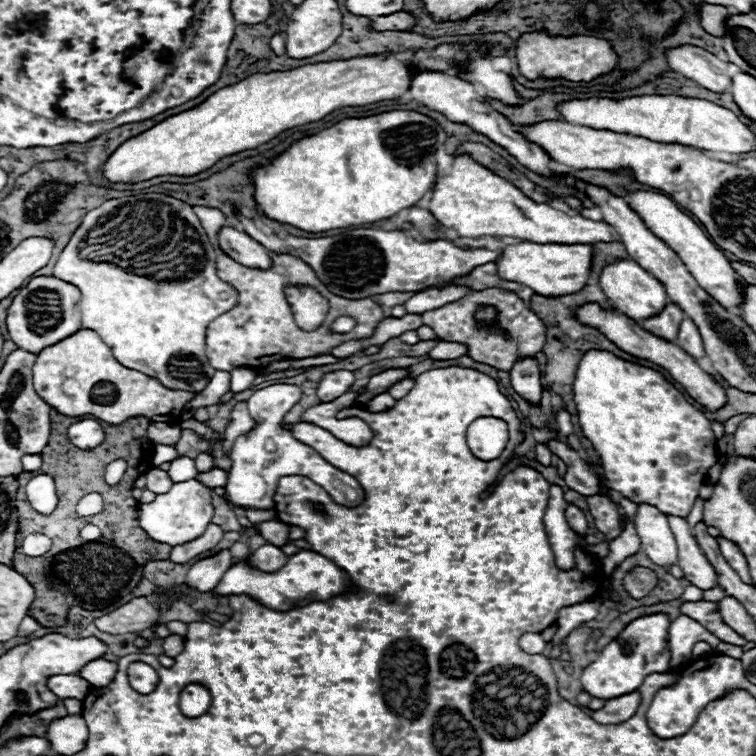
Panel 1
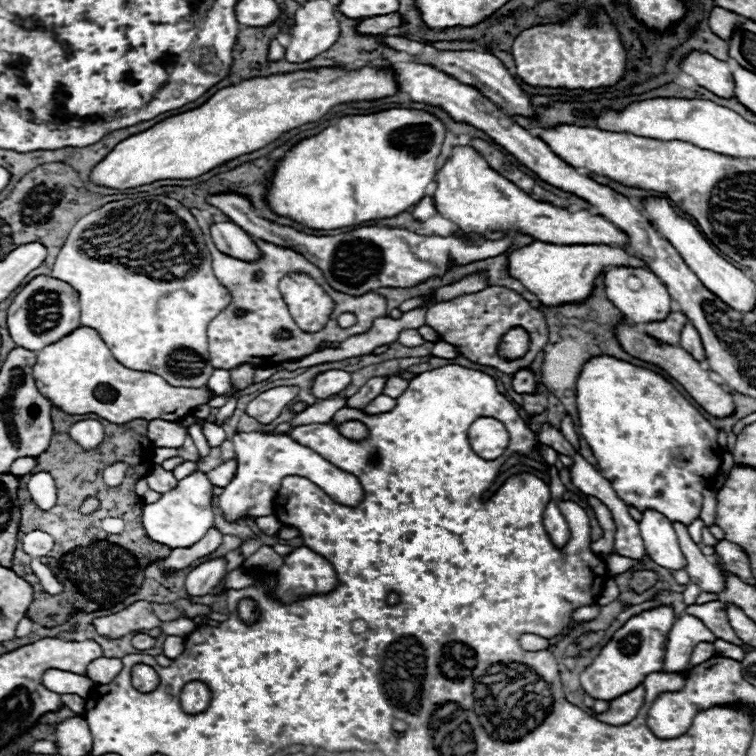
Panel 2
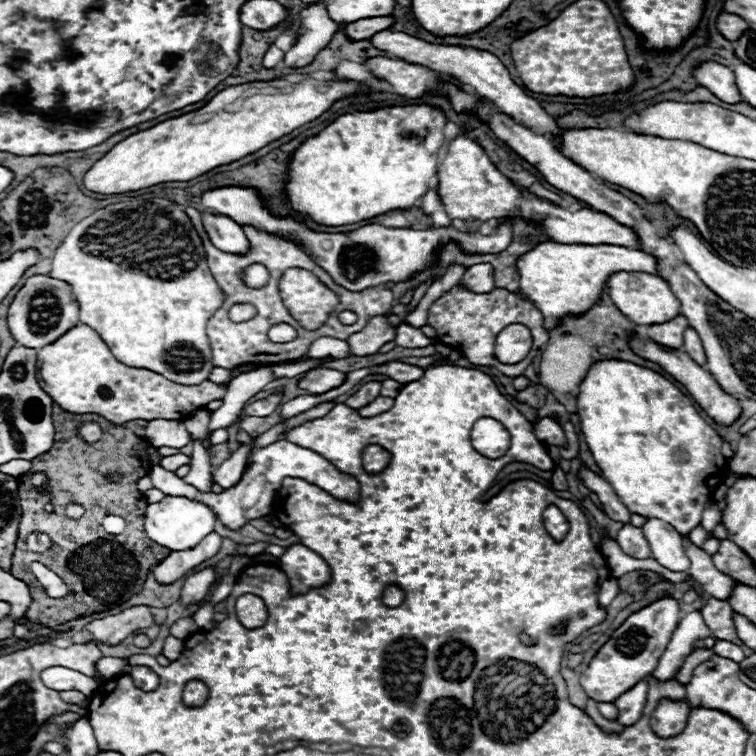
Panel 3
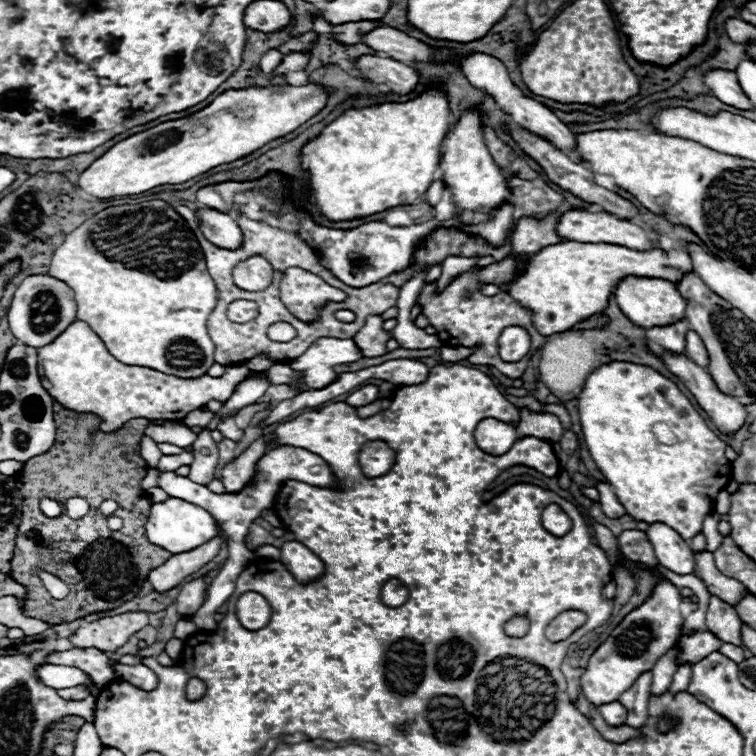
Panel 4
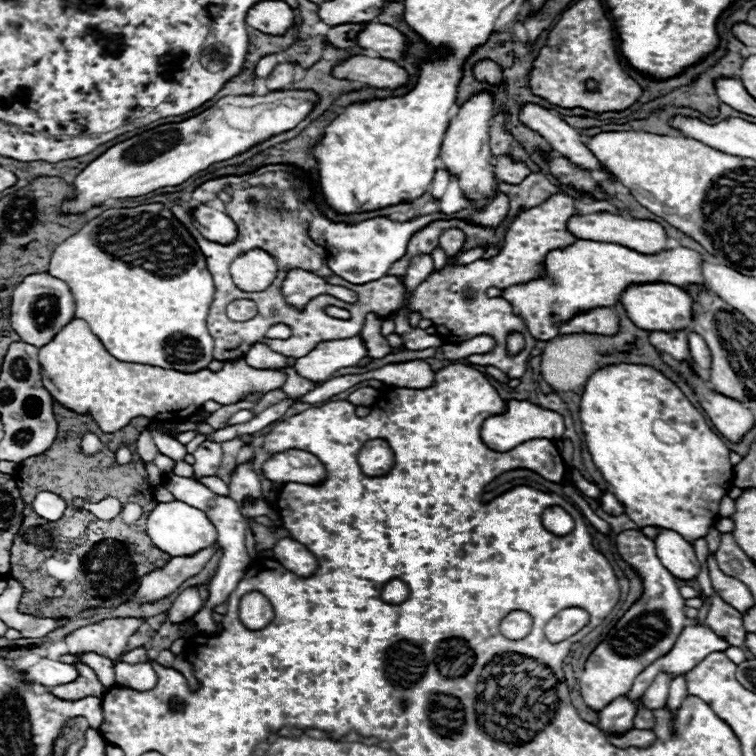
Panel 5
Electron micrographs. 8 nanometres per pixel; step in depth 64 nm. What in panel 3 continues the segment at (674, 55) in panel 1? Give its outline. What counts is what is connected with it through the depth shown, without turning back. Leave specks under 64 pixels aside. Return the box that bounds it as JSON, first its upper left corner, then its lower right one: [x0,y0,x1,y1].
[694,62,742,104]

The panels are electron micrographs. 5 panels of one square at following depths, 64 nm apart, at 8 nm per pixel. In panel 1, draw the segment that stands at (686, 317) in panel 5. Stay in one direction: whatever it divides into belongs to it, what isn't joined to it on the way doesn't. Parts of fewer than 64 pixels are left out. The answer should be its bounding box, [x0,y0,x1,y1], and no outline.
[600,260,668,322]

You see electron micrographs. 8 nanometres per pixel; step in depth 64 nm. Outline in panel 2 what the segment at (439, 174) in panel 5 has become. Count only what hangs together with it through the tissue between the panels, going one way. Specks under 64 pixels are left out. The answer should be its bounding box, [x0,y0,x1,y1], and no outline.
[414,196,436,220]

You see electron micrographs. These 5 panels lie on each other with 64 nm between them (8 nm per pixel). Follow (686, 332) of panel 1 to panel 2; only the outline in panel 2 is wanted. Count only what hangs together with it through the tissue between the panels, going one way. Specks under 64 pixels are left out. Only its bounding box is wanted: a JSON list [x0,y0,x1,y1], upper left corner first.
[680,322,706,362]

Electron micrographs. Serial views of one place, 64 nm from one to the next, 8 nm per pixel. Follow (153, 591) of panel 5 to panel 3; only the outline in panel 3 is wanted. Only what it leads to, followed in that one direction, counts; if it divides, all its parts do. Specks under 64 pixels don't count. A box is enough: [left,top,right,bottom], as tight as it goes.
[152,532,222,586]

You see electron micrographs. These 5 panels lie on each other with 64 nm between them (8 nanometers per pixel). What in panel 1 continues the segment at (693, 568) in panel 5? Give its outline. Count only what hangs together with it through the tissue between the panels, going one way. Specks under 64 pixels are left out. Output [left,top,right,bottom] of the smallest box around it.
[634,506,678,566]

